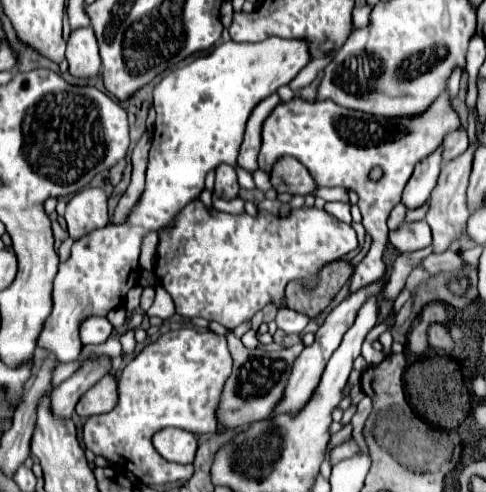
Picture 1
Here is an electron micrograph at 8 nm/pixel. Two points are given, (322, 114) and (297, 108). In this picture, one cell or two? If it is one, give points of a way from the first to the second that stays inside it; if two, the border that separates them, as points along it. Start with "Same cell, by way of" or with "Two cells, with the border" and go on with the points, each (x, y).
Same cell, by way of (309, 110)

